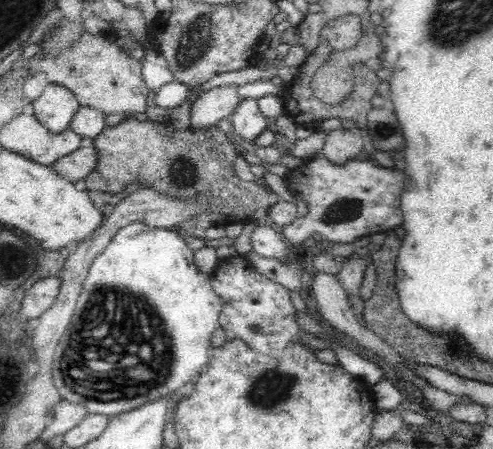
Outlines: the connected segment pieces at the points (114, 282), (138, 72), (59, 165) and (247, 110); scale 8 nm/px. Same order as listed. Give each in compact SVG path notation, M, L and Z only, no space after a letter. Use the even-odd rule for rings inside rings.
M136 220L136 222L132 222L132 224L126 224L126 226L119 228L118 232L114 235L114 238L112 238L112 240L107 244L107 247L92 261L92 264L89 266L88 274L85 276L82 288L80 289L77 298L77 302L75 304L72 320L70 320L70 324L68 324L68 328L66 328L64 336L60 336L60 340L58 340L60 344L58 344L58 348L54 350L54 364L52 364L52 372L54 372L54 382L56 382L55 387L58 388L57 391L61 394L61 398L70 401L72 404L84 405L89 413L97 412L97 414L105 414L106 416L111 417L112 415L128 412L132 409L135 409L136 407L140 407L141 405L146 404L148 401L155 401L156 399L161 399L162 397L168 397L170 394L176 393L182 389L182 386L191 384L197 375L201 373L204 368L206 368L208 361L210 360L210 352L208 352L208 350L212 348L212 336L219 326L218 319L225 304L225 302L223 302L223 298L221 298L221 296L217 296L217 294L213 292L213 288L211 288L211 278L214 269L215 267L212 268L211 272L202 272L199 269L199 266L196 264L194 251L188 247L186 241L184 241L184 237L180 236L172 228L158 228L157 226L150 226L143 220Z
M84 30L64 51L50 55L36 54L25 66L30 78L42 73L49 84L58 84L70 90L80 106L95 108L106 116L117 112L137 114L146 110L150 89L144 83L142 60L137 51L121 41L110 42Z
M88 142L78 150L58 158L56 162L50 164L54 171L73 183L85 179L92 172L94 166L96 166L96 151Z
M241 98L229 118L234 131L249 142L253 142L258 134L266 130L266 118L261 114L258 99Z

